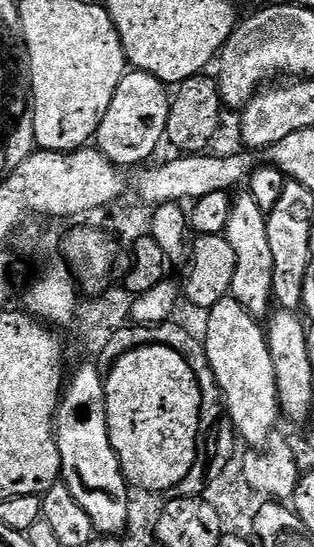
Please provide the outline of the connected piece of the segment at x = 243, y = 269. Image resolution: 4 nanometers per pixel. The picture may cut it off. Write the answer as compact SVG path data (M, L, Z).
M251 193L243 194L235 196L226 232L230 245L234 245L236 258L231 298L243 305L255 319L263 320L274 307L274 256L270 254L270 237L266 237L268 217Z

